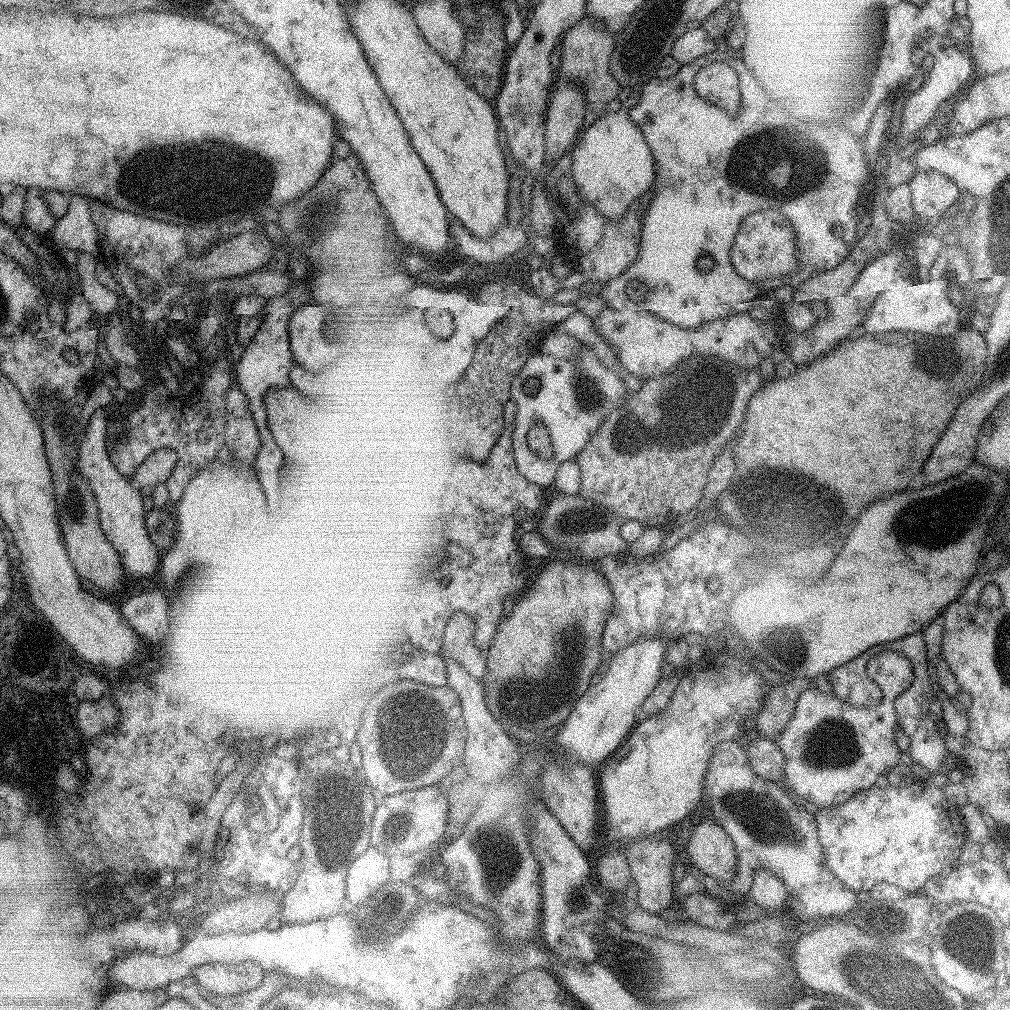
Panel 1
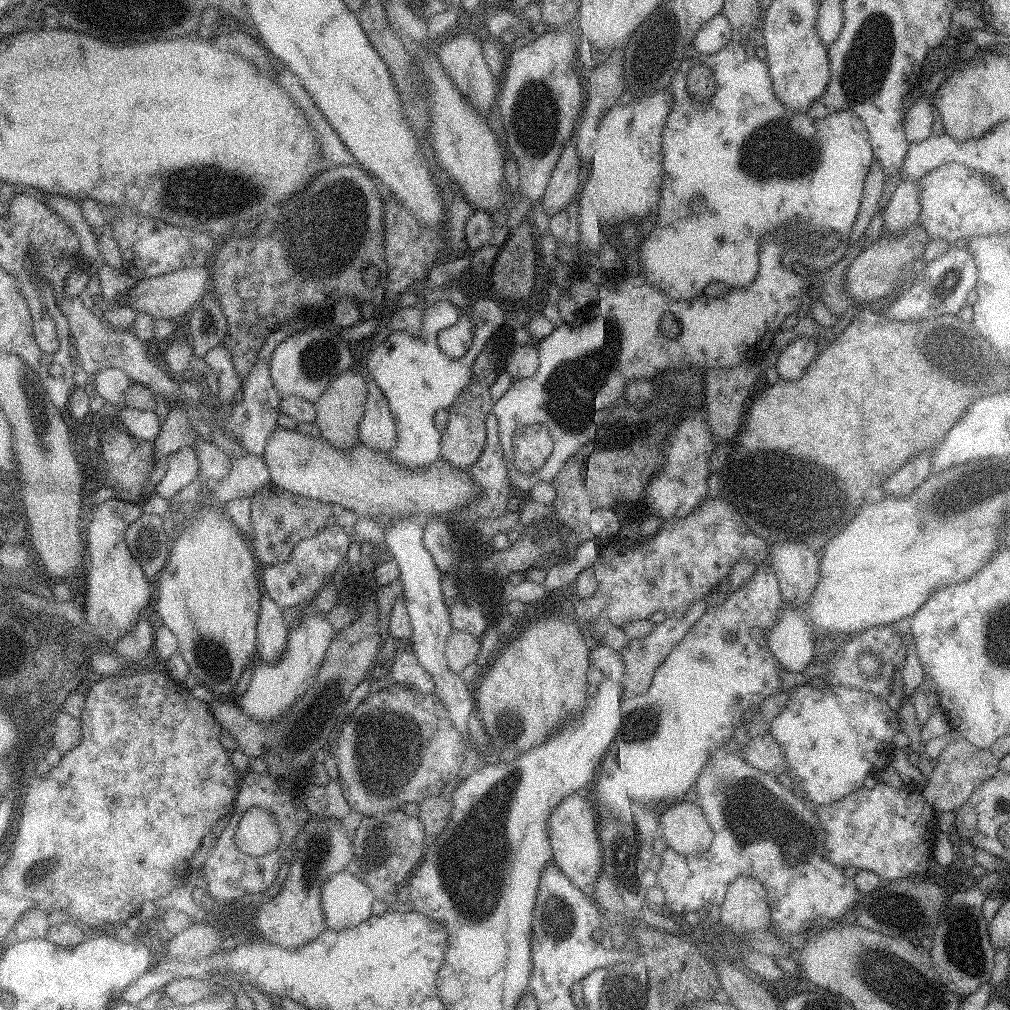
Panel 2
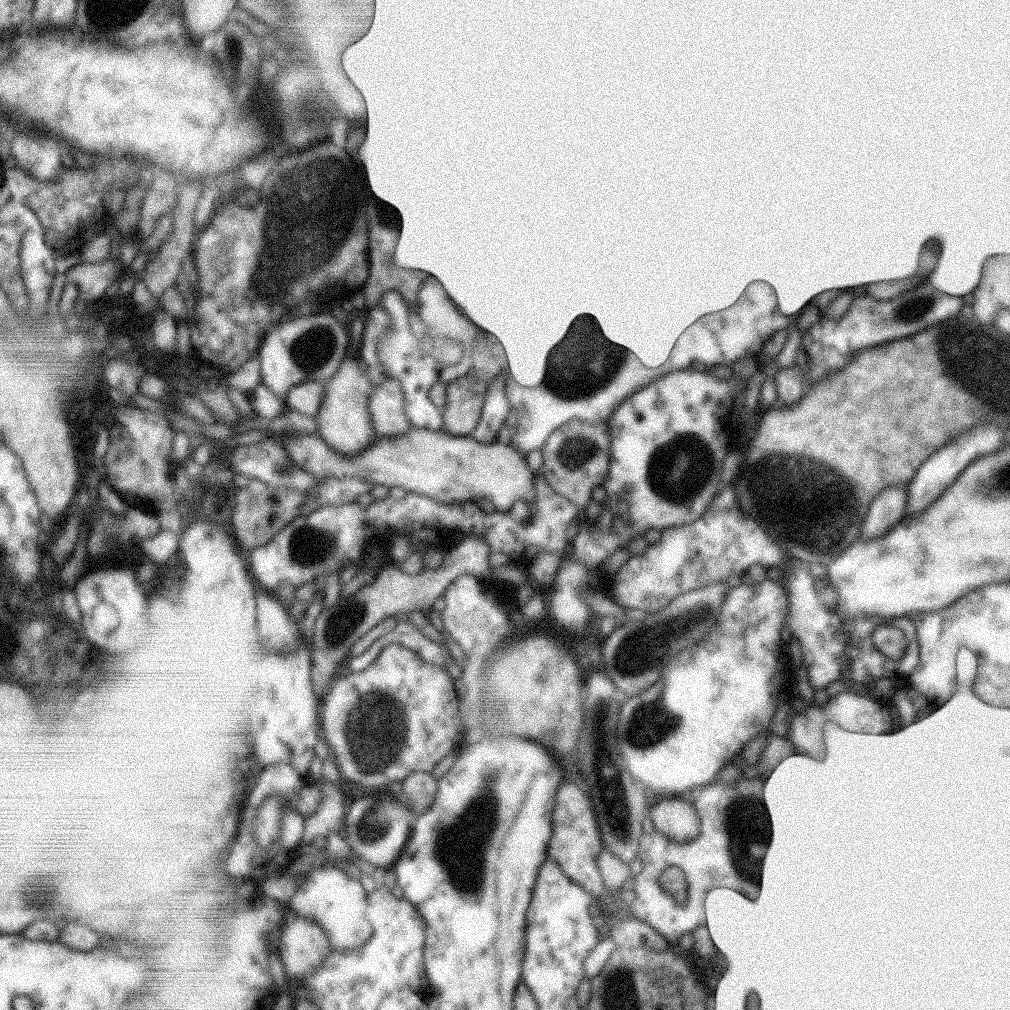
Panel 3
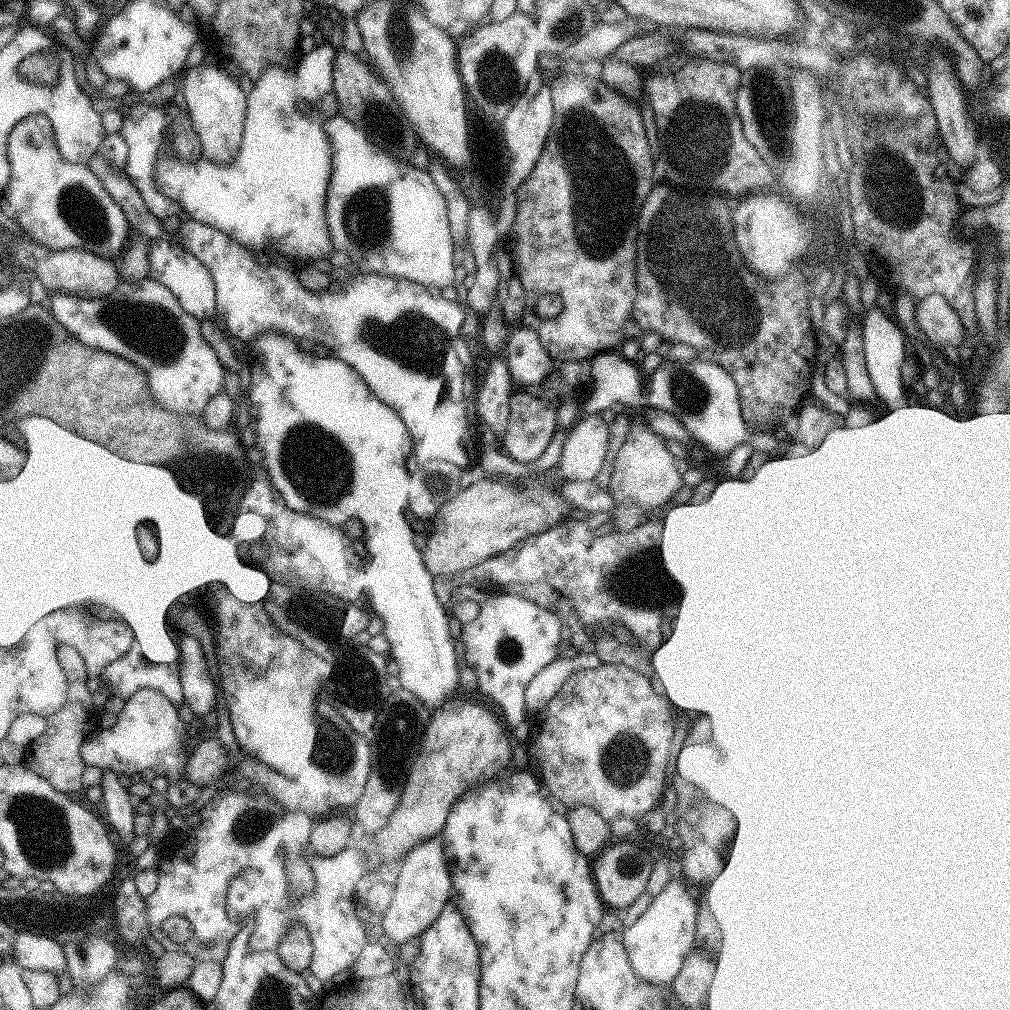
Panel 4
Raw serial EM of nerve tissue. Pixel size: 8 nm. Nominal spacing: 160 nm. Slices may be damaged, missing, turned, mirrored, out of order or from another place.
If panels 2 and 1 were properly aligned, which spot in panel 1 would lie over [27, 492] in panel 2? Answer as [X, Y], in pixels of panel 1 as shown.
[43, 477]

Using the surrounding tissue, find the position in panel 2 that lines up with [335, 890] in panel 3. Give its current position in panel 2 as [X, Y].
[330, 892]

